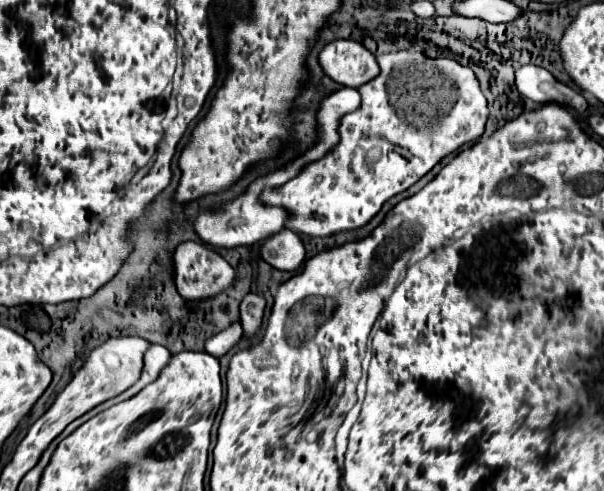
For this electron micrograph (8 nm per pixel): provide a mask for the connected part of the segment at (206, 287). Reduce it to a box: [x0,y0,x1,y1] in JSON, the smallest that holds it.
[173,242,235,300]

